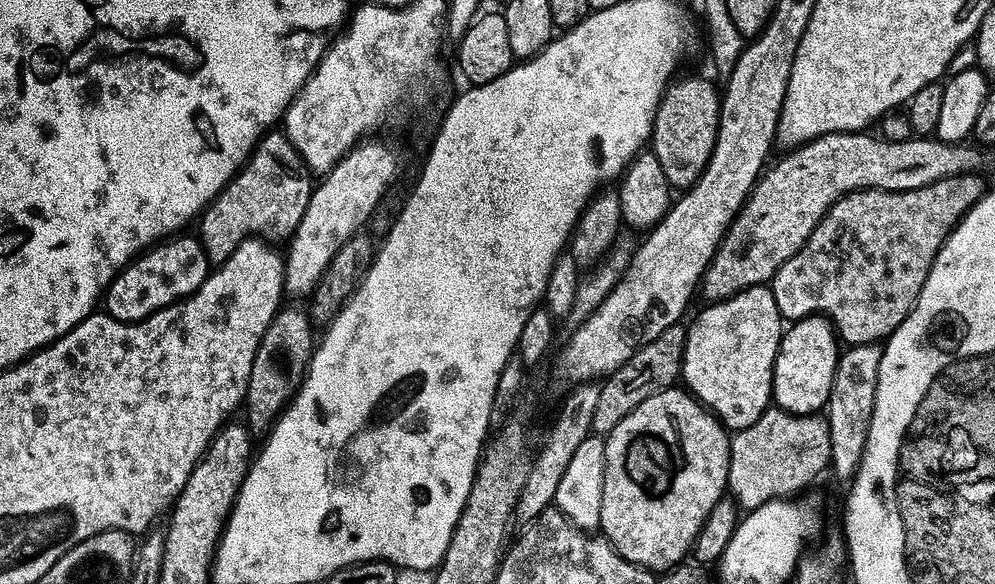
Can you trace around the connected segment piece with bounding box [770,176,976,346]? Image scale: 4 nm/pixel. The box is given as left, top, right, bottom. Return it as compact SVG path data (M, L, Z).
M961 176L949 179L952 184L944 184L941 180L932 182L932 192L923 192L920 186L913 187L912 192L869 188L866 192L850 192L836 201L813 230L816 240L808 239L812 248L805 248L812 252L812 256L808 256L808 260L800 260L800 264L804 264L804 268L800 268L800 276L804 276L804 280L800 280L800 284L788 284L796 272L784 272L784 284L771 281L771 288L780 288L780 300L792 300L792 296L788 296L792 288L800 292L800 300L804 300L804 304L800 304L800 312L792 312L792 322L823 314L831 319L839 339L848 346L879 345L893 336L918 302L936 256L944 249L953 228L964 219L960 208L976 196L976 184L972 184L972 180L963 180Z

